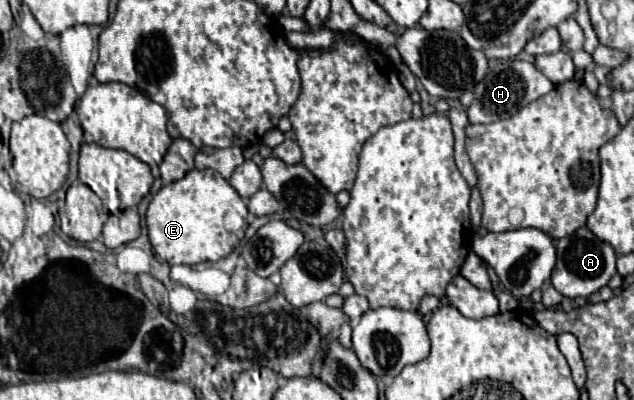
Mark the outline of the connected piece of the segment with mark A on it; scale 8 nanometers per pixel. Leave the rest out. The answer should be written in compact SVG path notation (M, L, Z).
M580 227L574 235L560 239L556 245L556 253L558 253L558 261L552 271L552 285L564 297L570 297L570 299L590 297L592 293L600 291L616 273L614 249L608 243L600 241L588 227Z

